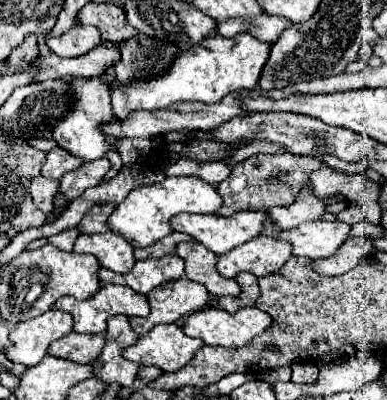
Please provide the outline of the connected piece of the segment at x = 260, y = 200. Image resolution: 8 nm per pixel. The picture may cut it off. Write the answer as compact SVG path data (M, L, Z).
M259 153L249 157L243 163L237 163L231 171L231 175L217 185L217 191L225 199L219 215L231 217L239 211L267 211L271 207L287 207L291 205L301 189L309 183L309 177L315 169L327 167L327 163L315 159L315 157L299 157L293 153L281 153L281 155L267 155Z

